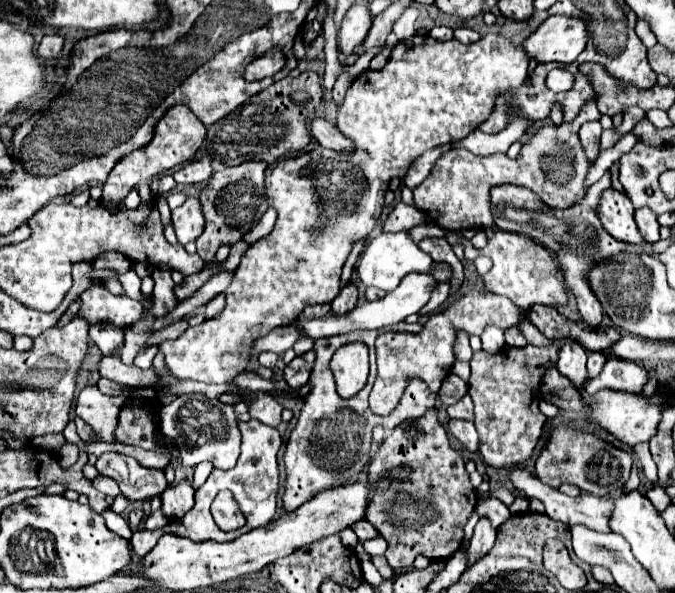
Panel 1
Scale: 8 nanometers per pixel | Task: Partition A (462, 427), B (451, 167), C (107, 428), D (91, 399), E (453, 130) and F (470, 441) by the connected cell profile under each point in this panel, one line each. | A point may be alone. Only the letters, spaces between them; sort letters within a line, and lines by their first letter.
A F
B
C D
E

